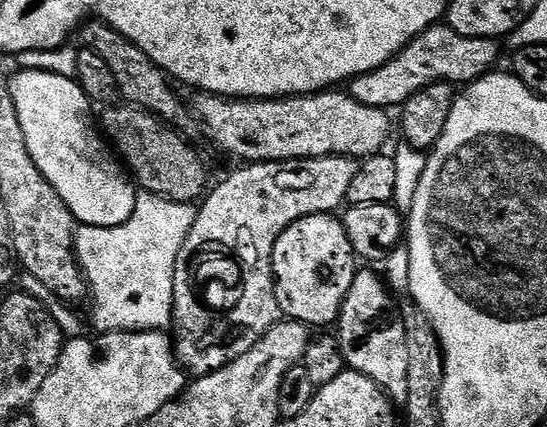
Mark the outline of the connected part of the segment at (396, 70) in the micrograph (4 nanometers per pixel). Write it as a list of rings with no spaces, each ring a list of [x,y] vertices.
[[[439,22],[412,38],[412,42],[405,44],[391,60],[384,62],[384,66],[349,81],[348,91],[352,98],[356,98],[356,102],[394,110],[406,104],[412,94],[430,84],[473,84],[497,65],[494,63],[498,60],[498,46],[498,40],[464,38],[456,34],[456,30],[452,30],[449,24]]]

